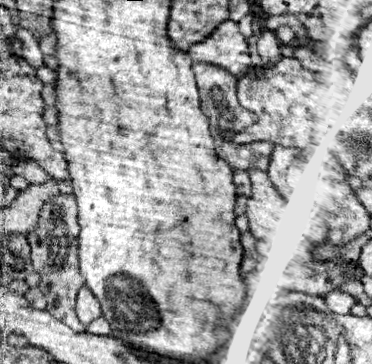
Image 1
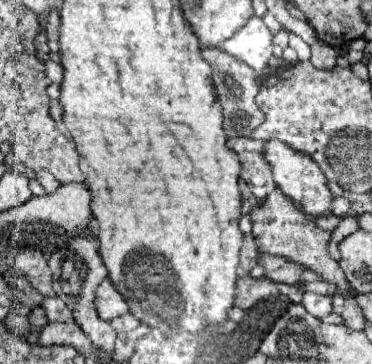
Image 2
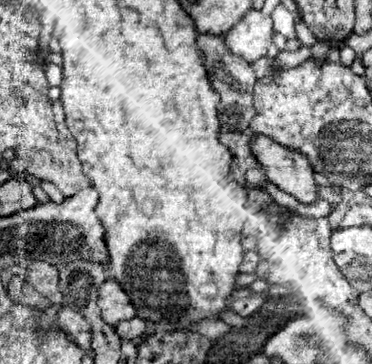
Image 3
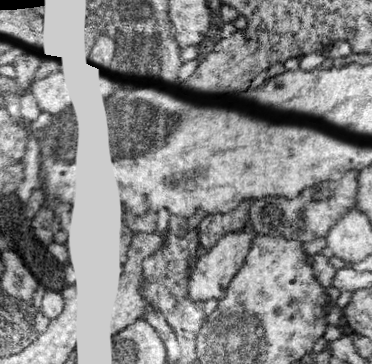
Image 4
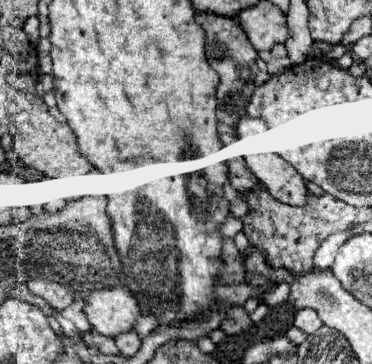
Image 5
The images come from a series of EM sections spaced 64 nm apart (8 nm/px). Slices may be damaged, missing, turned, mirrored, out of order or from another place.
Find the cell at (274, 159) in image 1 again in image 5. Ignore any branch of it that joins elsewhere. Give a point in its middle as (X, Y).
(283, 183)

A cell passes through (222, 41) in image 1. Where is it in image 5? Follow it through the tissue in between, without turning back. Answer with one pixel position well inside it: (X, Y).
(267, 25)

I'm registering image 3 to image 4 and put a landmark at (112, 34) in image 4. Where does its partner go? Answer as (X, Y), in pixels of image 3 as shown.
(28, 269)

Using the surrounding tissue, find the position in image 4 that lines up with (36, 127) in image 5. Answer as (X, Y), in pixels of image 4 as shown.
(254, 56)

